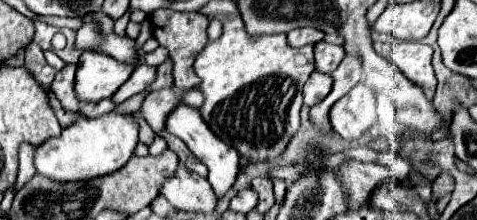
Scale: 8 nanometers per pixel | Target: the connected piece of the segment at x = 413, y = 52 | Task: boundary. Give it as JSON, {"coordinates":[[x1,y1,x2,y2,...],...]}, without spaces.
{"coordinates":[[395,42,393,44,393,62,397,68,415,84,421,86,425,96,433,100,437,78,431,66,433,48,421,42]]}

